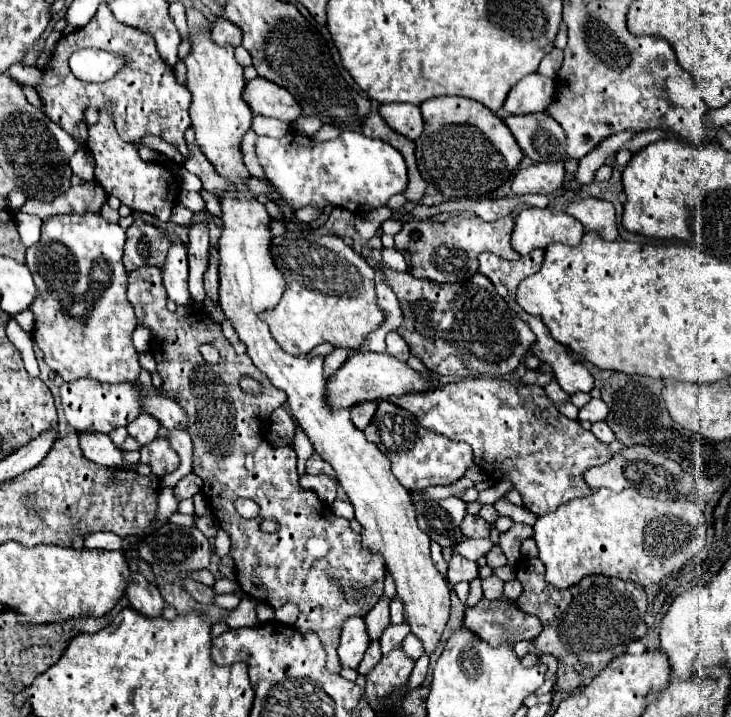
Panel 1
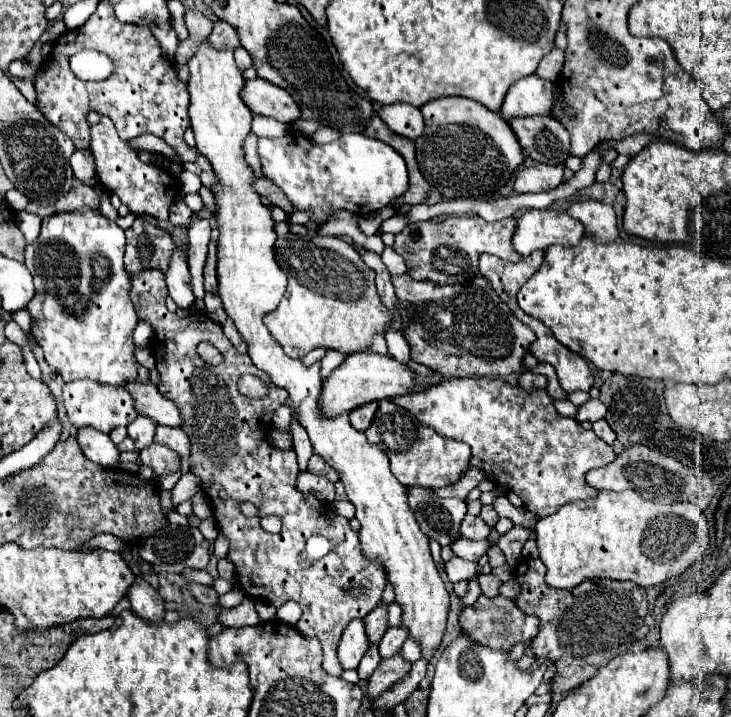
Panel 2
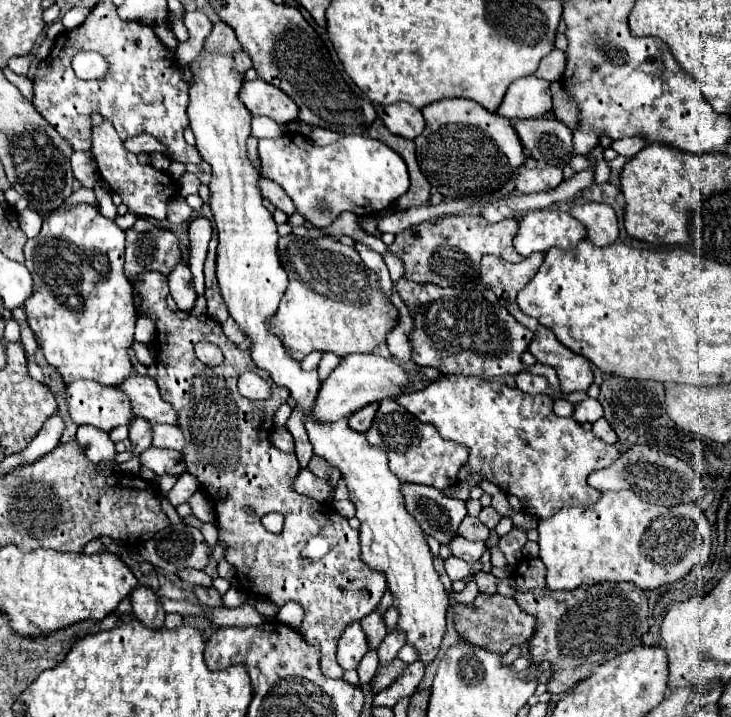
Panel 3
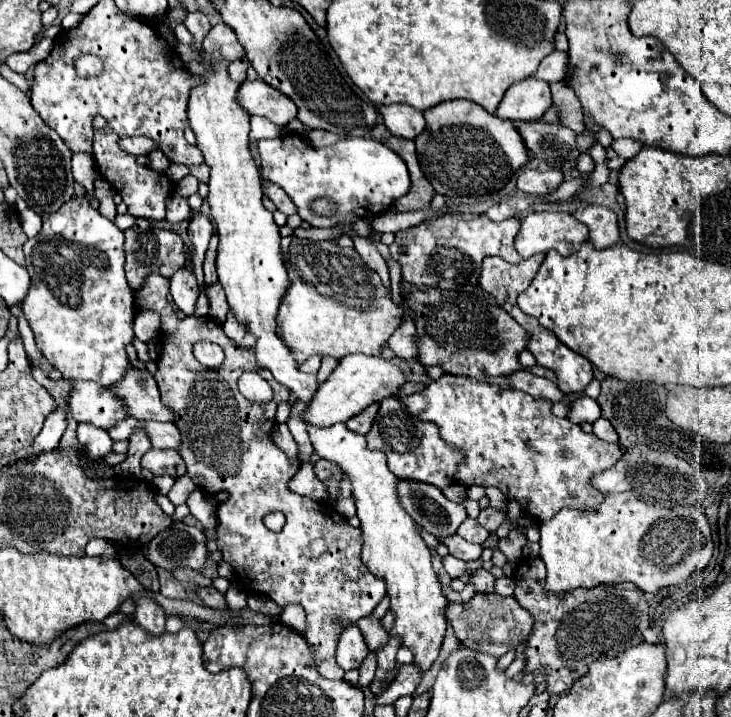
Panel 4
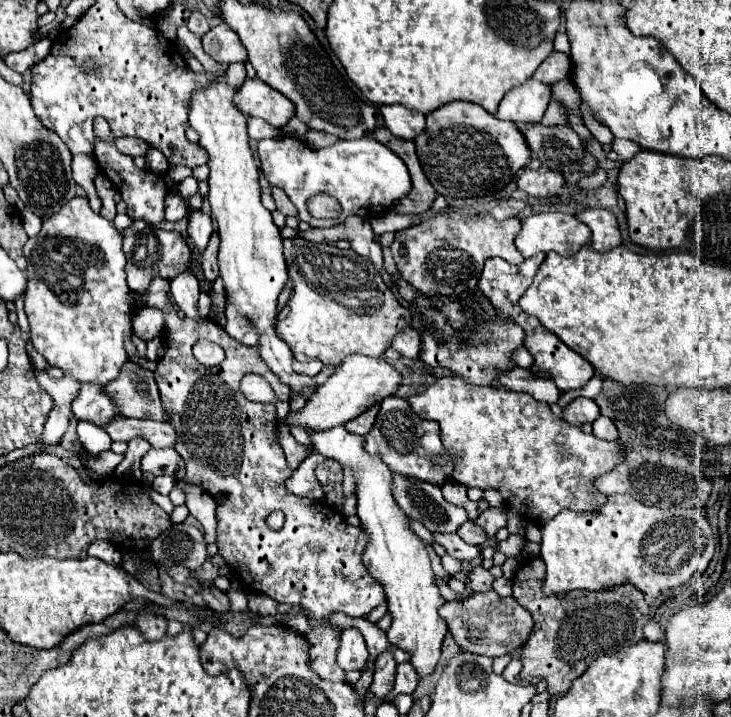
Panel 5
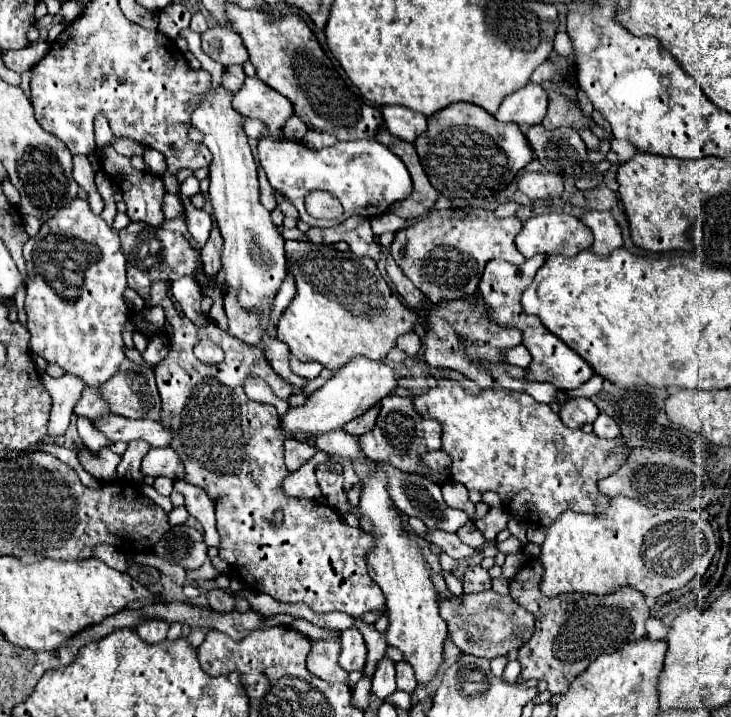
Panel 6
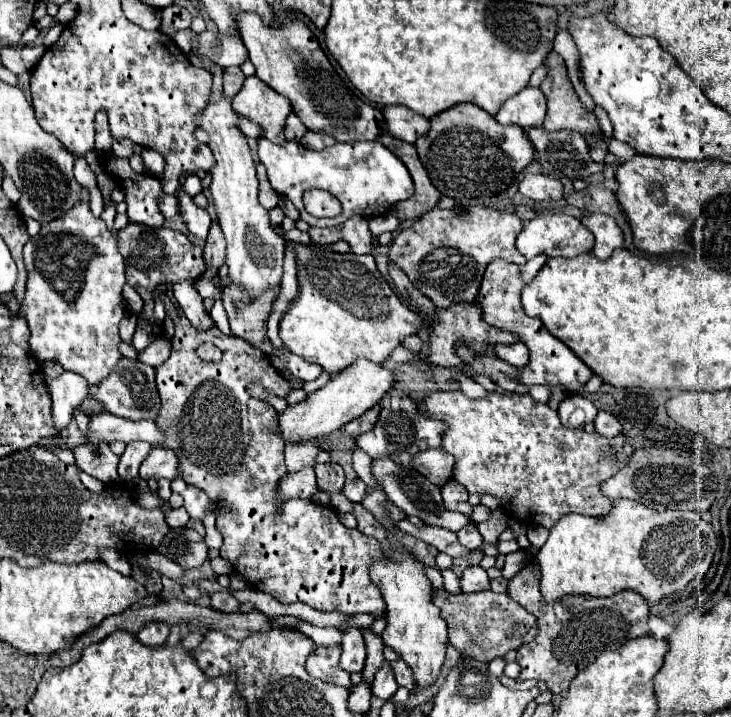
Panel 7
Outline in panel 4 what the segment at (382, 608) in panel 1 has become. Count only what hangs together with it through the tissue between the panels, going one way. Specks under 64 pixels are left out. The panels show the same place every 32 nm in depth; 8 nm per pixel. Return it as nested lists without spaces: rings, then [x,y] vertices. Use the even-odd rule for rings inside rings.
[[[372,614],[366,616],[366,618],[360,618],[356,622],[362,630],[362,634],[366,636],[366,644],[370,648],[370,652],[376,652],[380,644],[384,644],[384,640],[388,640],[388,632],[384,630],[382,626],[382,620],[380,618],[374,618]]]

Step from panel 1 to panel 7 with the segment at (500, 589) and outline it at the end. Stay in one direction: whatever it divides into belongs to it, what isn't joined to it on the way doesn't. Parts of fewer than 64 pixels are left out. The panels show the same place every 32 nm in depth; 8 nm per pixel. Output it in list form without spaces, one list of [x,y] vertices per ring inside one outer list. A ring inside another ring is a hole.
[[[468,566],[460,576],[462,592],[482,592],[490,588],[490,578],[482,566]]]

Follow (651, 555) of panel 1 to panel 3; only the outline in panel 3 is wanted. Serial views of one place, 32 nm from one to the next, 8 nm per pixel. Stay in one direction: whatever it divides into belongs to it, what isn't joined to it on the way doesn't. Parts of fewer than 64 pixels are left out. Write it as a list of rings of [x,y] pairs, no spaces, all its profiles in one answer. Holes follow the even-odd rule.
[[[632,490],[602,492],[592,506],[566,506],[550,518],[538,522],[538,546],[540,560],[546,564],[546,588],[572,590],[586,582],[634,582],[642,590],[654,590],[662,584],[684,578],[694,566],[702,564],[710,556],[710,524],[704,512],[696,504],[660,506],[642,500]]]

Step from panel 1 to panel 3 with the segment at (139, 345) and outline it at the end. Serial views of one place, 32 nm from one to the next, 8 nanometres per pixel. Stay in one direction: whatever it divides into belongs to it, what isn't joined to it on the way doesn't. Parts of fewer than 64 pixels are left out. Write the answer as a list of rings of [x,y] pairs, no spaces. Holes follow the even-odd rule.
[[[138,316],[138,322],[136,322],[136,334],[134,334],[134,340],[140,342],[140,344],[150,344],[154,340],[154,332],[156,332],[156,326],[150,318],[146,316]]]

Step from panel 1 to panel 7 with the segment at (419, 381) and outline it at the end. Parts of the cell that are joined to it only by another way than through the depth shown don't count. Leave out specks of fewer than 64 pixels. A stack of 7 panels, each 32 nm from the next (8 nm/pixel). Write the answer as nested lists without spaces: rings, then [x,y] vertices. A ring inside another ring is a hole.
[[[364,358],[352,362],[348,368],[344,368],[342,372],[334,374],[328,384],[312,394],[308,394],[308,398],[296,406],[288,406],[286,412],[280,414],[280,432],[284,436],[284,440],[290,442],[310,442],[310,440],[318,440],[320,436],[332,434],[336,430],[340,430],[344,424],[348,424],[350,420],[362,416],[366,410],[370,410],[374,404],[378,404],[394,386],[394,372],[388,370],[382,364],[376,362],[368,362]]]

